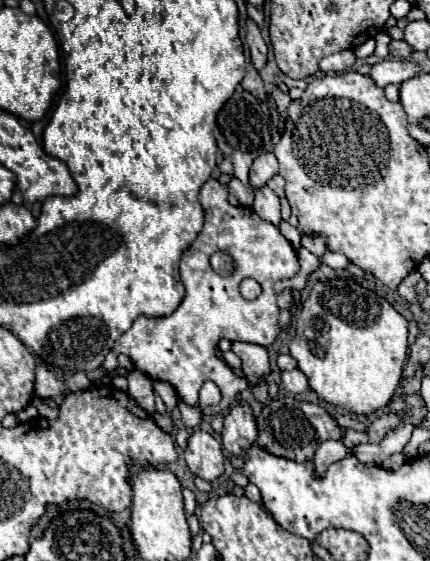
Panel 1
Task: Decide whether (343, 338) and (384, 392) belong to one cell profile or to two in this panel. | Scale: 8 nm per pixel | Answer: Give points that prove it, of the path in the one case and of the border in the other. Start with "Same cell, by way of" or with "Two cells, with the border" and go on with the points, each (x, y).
Same cell, by way of (368, 361)

